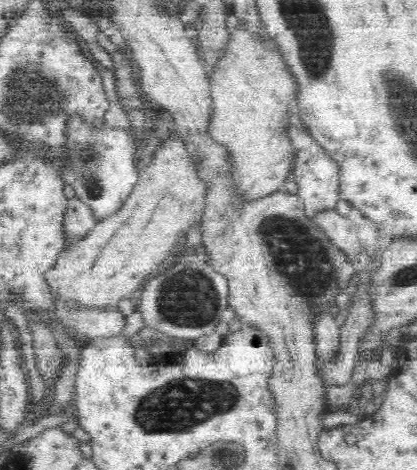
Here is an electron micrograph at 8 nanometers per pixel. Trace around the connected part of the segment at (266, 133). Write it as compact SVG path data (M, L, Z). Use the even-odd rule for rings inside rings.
M242 25L237 27L231 34L231 40L227 44L227 56L219 62L215 68L215 74L210 75L211 96L215 103L214 125L211 126L211 134L219 141L225 141L234 154L235 165L238 166L238 183L240 184L240 194L244 198L259 198L267 195L273 190L284 188L284 181L291 176L292 162L294 161L293 148L284 137L282 122L279 118L285 115L292 115L291 110L287 112L287 104L293 100L295 94L295 83L291 73L287 70L284 62L276 52L274 44L265 42L260 44L244 31Z

